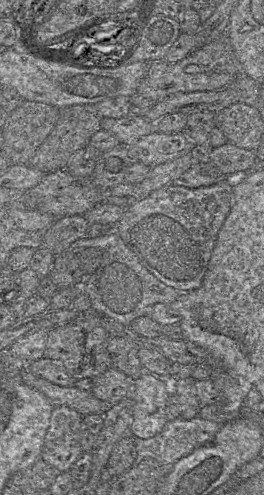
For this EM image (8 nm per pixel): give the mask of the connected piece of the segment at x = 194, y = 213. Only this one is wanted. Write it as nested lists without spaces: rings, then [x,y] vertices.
[[[227,178],[212,186],[196,189],[166,185],[127,207],[114,231],[159,281],[182,292],[198,289],[207,271],[218,232],[232,207],[234,181],[235,178]]]

